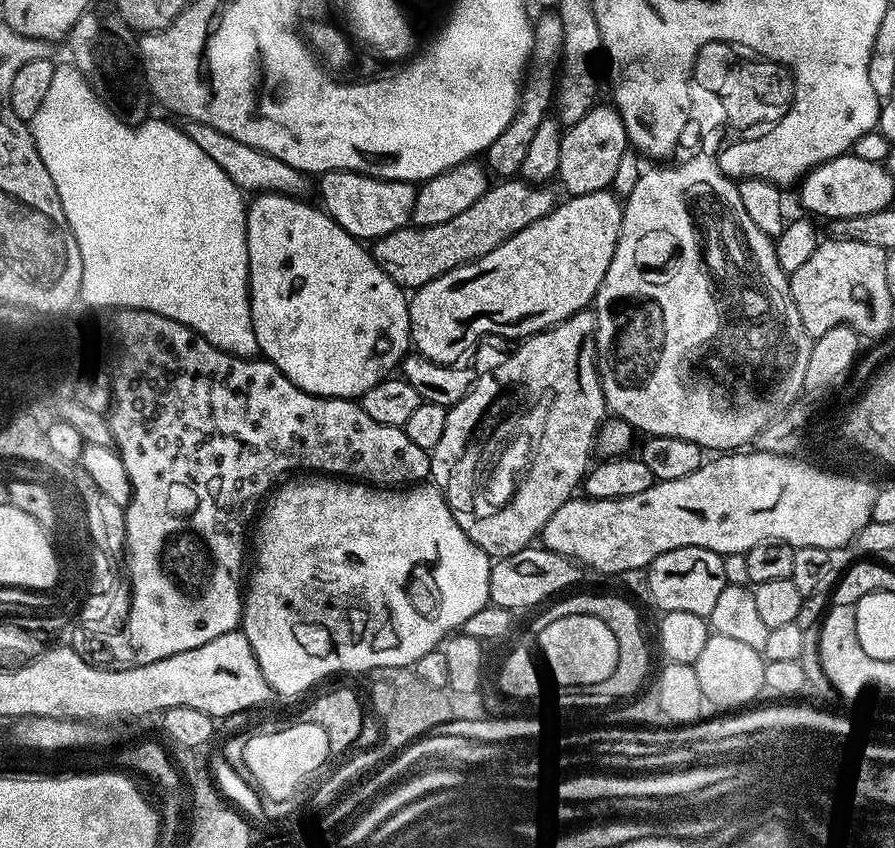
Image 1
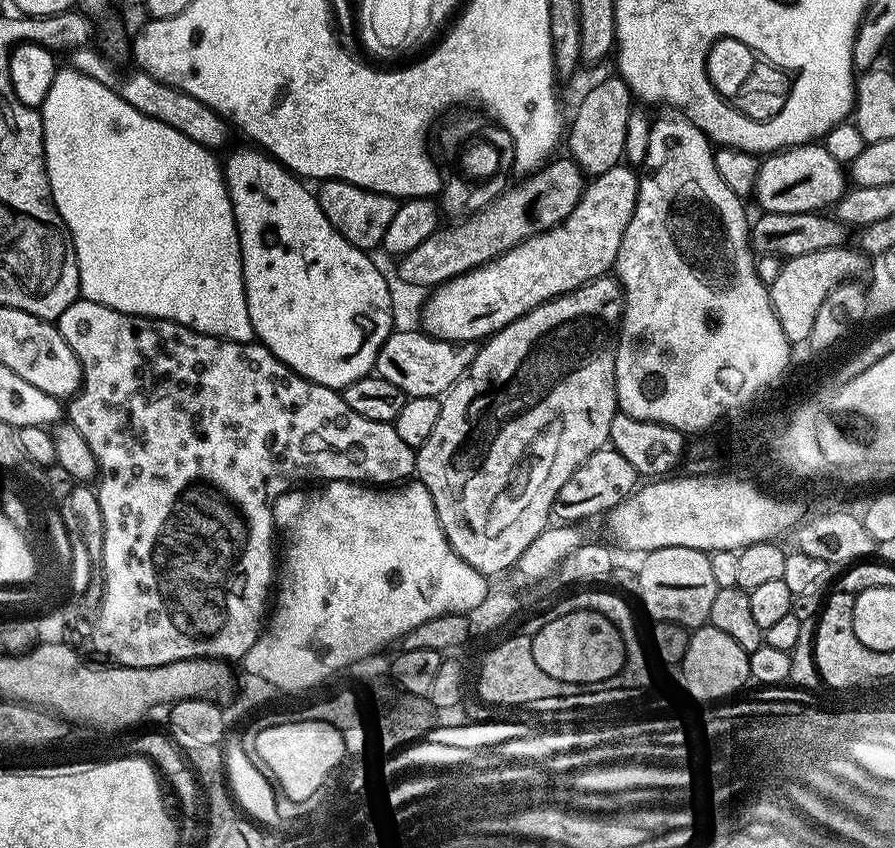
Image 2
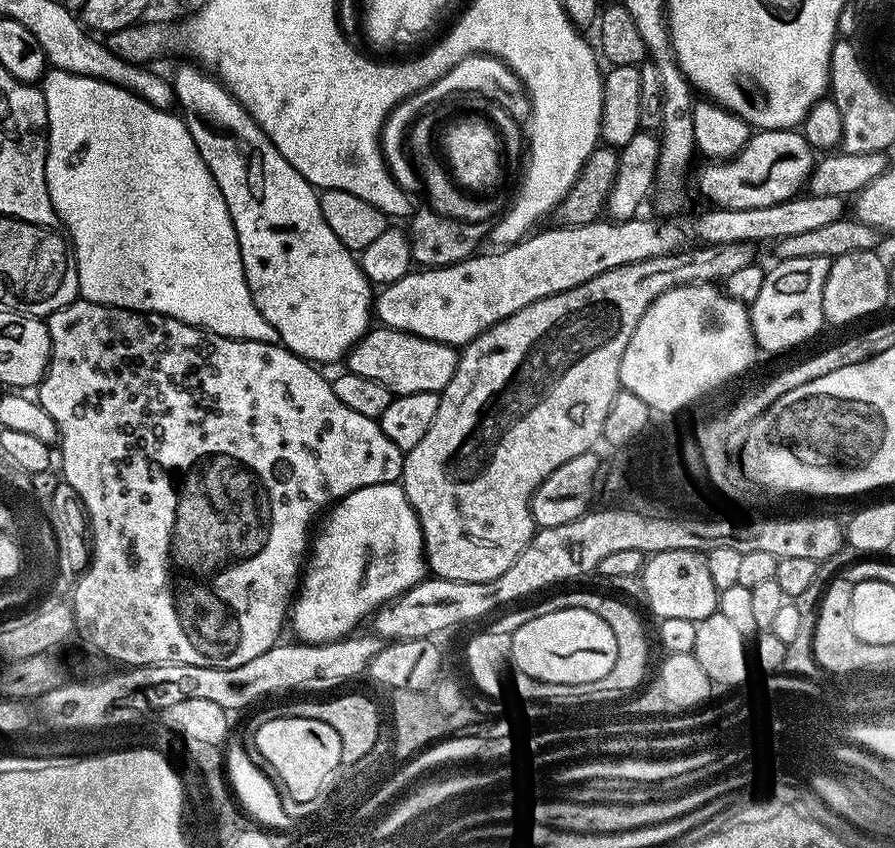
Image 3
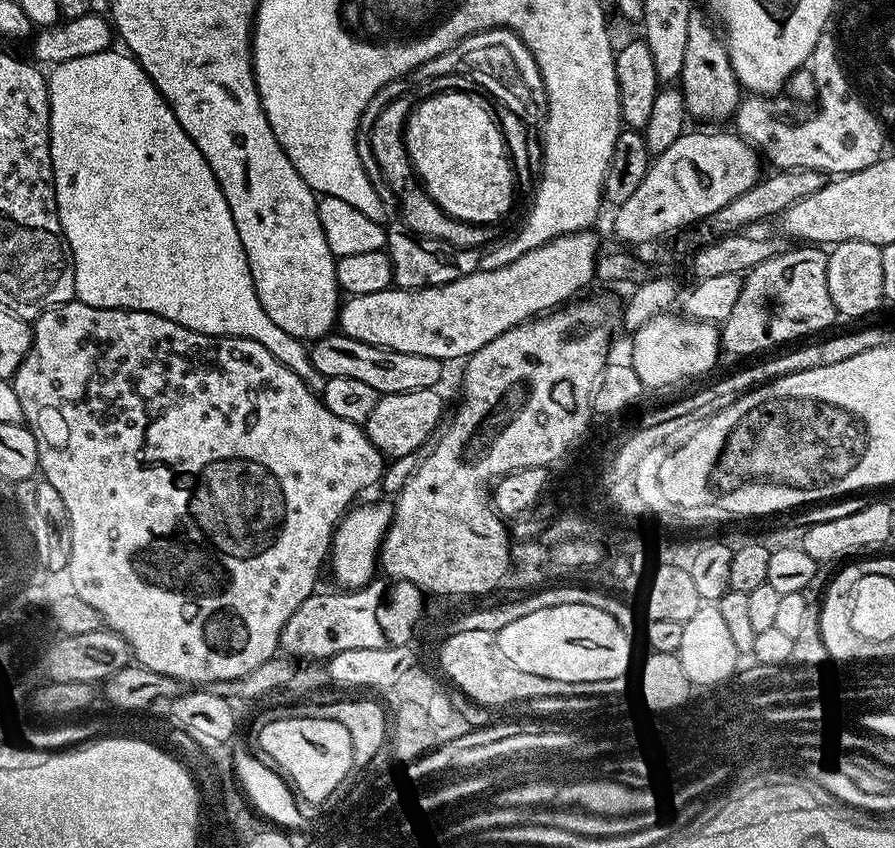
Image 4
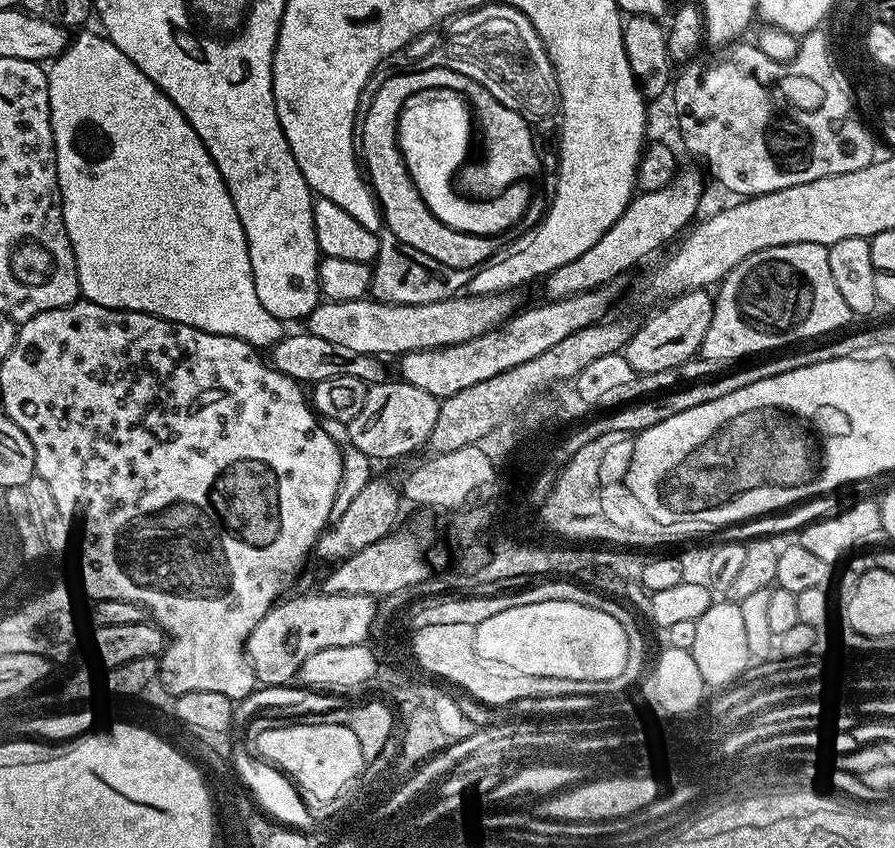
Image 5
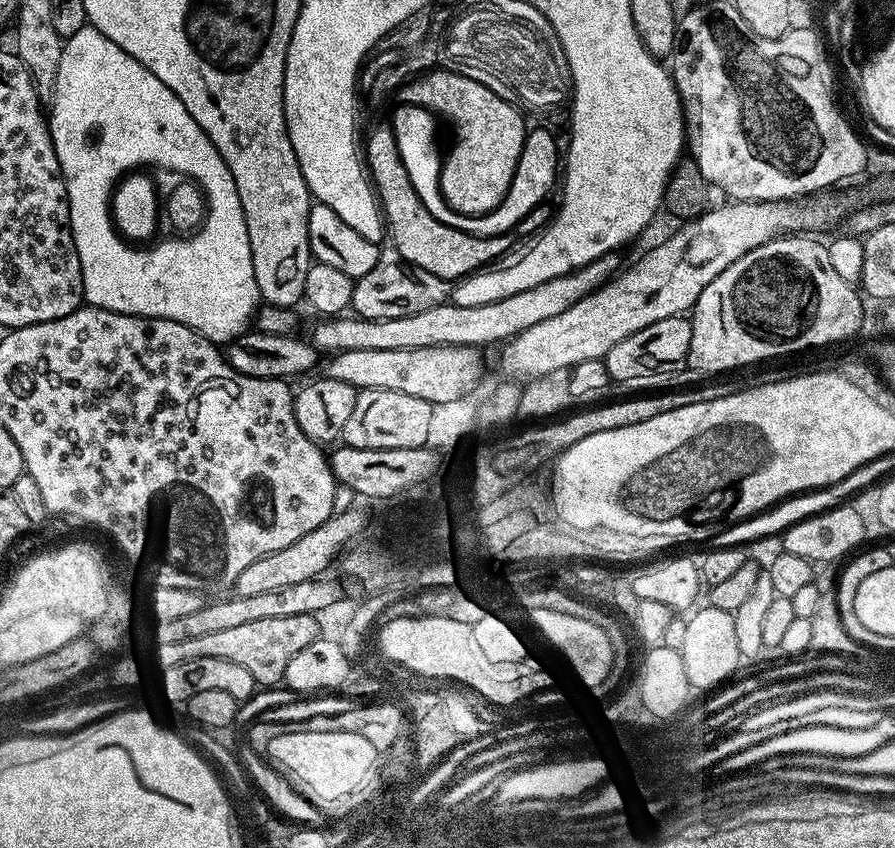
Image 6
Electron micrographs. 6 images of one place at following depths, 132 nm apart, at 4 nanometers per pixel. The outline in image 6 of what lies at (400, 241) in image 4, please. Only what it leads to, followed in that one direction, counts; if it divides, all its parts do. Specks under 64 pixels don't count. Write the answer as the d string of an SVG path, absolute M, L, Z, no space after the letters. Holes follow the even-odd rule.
M391 246L381 247L378 262L374 262L370 274L355 277L356 285L352 295L351 311L363 320L385 320L386 318L406 318L410 314L422 314L430 306L449 303L454 292L451 280L438 278L414 262L406 262L402 254Z

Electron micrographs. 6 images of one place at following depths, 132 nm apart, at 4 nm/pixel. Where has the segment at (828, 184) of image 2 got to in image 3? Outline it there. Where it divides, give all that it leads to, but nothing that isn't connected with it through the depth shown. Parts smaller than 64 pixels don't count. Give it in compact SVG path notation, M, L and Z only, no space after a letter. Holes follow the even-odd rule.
M765 128L753 131L746 146L742 146L740 153L732 159L701 163L696 184L700 187L701 194L709 200L707 203L718 208L750 210L758 206L774 206L778 202L786 202L807 185L813 163L814 150L806 142L803 131L791 128Z

